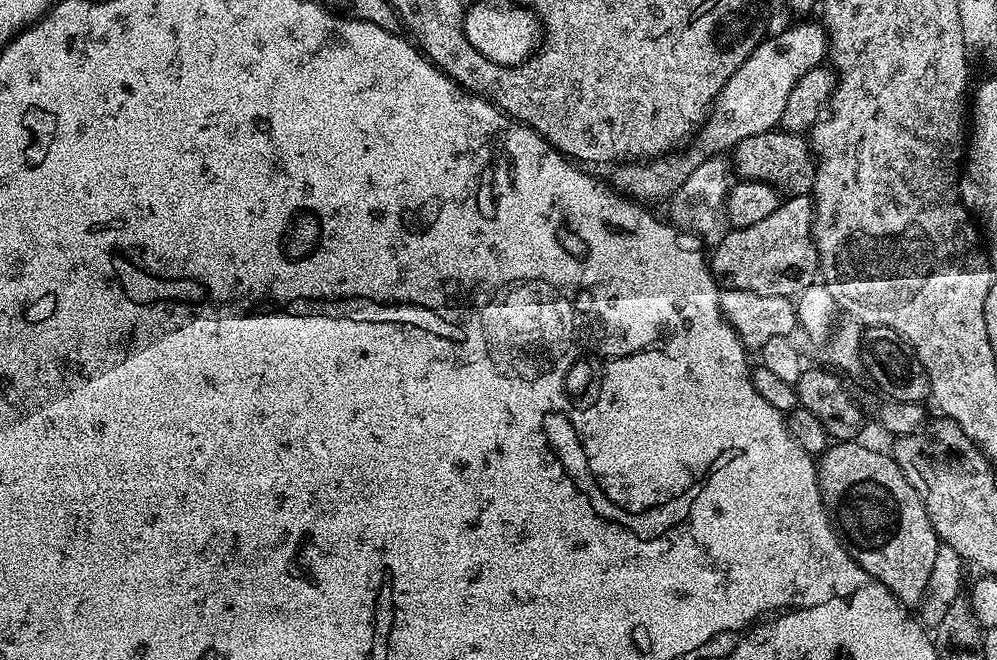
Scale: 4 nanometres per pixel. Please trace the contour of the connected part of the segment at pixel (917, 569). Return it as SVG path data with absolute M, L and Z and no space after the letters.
M832 442L827 450L820 453L816 465L816 473L820 479L820 493L828 516L832 519L832 527L840 537L844 548L886 590L898 598L898 602L909 610L919 609L924 603L924 595L930 582L930 574L934 571L934 557L942 547L940 537L936 535L934 526L926 514L926 506L922 498L910 486L908 479L902 474L898 462L893 460L887 451L879 452L876 448L867 448L861 442Z

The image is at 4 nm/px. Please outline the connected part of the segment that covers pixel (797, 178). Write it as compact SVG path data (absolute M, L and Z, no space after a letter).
M773 130L754 134L754 138L742 138L742 142L736 144L734 155L734 172L741 181L757 180L771 184L785 197L809 195L816 181L816 157L811 143L798 132Z

